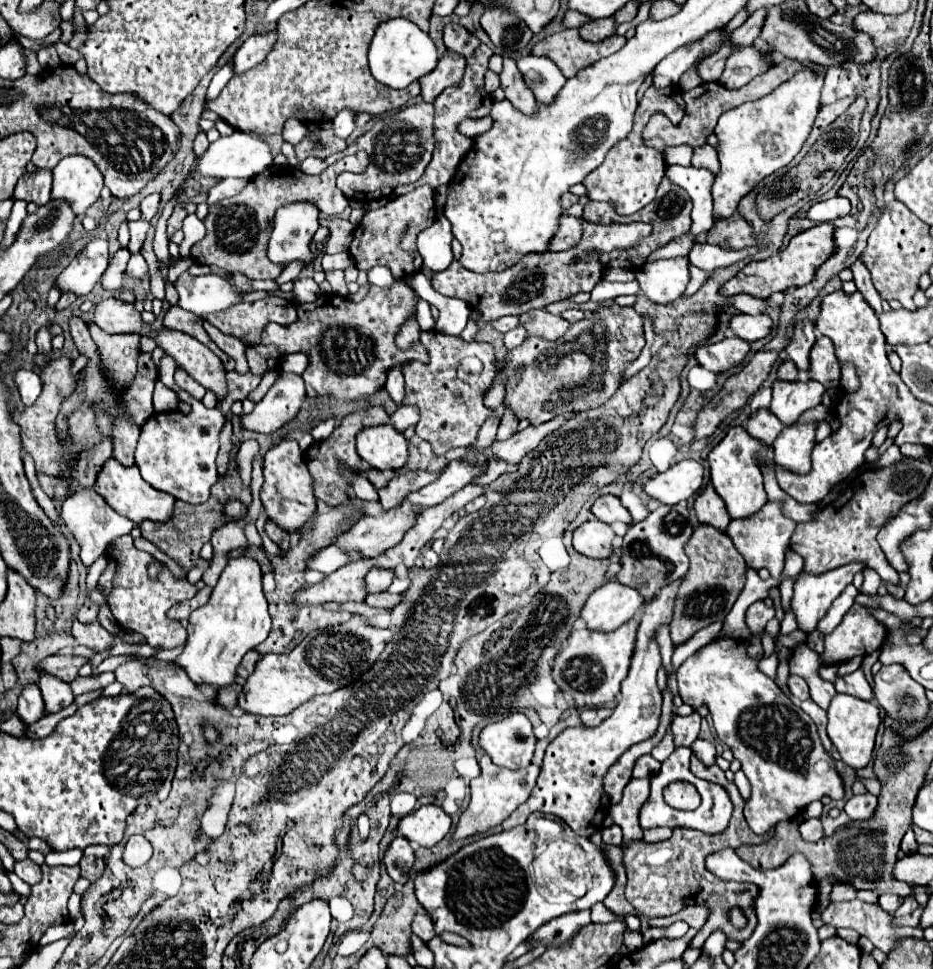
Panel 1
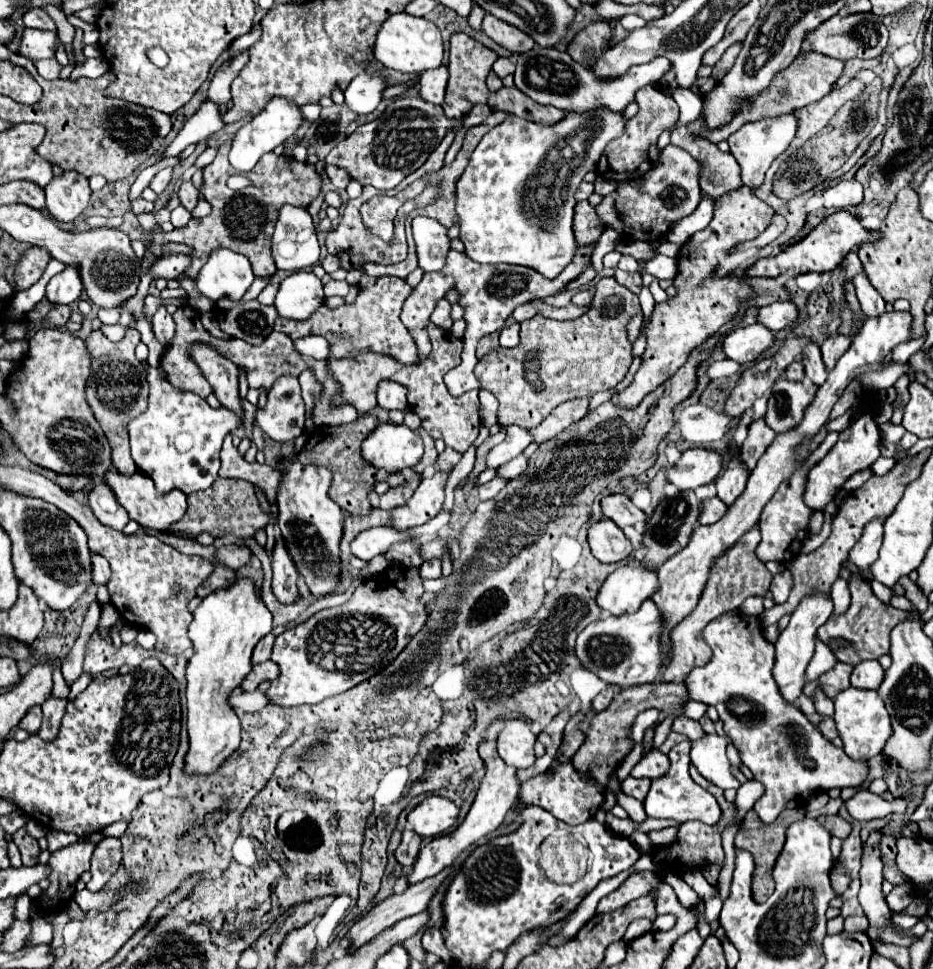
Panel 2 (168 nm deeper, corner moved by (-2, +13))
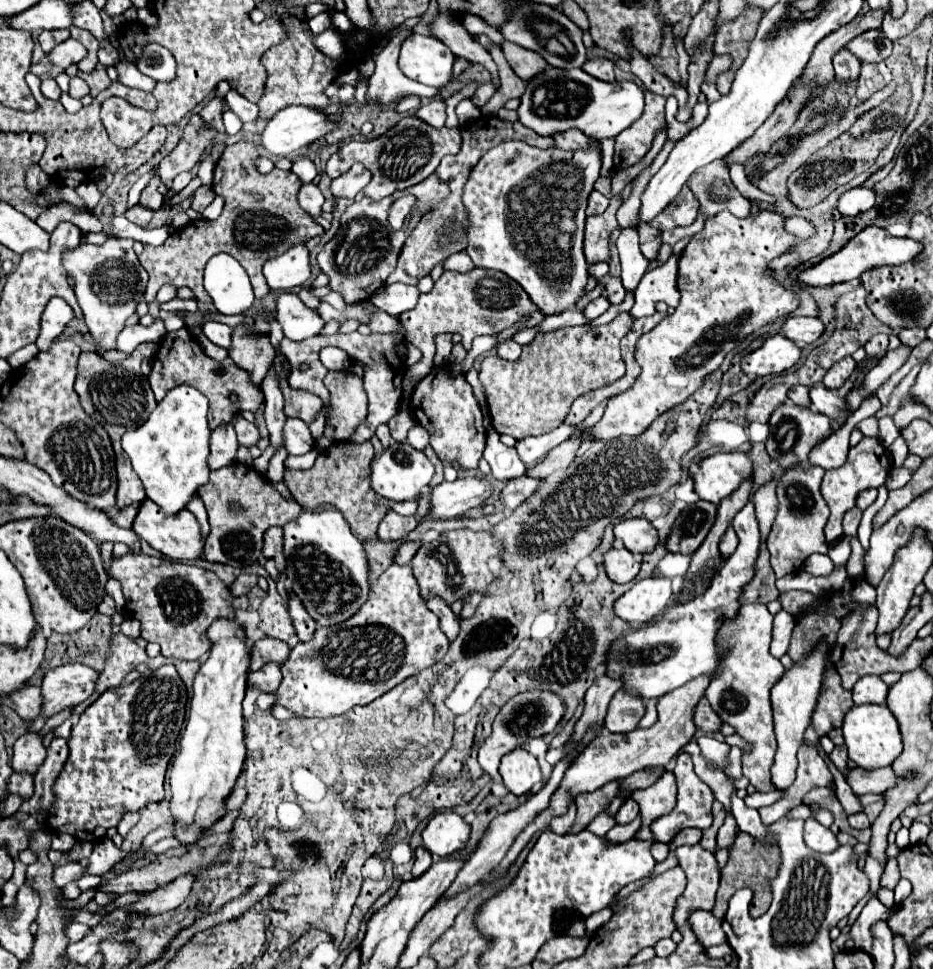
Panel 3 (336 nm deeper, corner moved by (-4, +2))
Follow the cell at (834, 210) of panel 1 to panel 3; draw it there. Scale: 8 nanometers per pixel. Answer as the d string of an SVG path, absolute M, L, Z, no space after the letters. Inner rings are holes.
M855 187L855 189L845 191L845 193L839 197L837 209L839 209L841 215L855 217L855 215L859 215L859 213L871 209L871 207L873 207L873 201L875 201L875 193L873 193L873 189Z

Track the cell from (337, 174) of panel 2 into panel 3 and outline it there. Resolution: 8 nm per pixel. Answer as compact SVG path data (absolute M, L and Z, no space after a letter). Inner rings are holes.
M355 163L349 171L345 171L343 175L331 181L331 193L335 197L353 199L363 189L363 185L369 183L369 179L371 179L371 173L361 163Z

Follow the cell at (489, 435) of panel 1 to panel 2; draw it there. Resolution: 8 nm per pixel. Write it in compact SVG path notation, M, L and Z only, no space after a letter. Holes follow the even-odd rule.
M470 446L462 455L461 461L453 468L449 474L447 484L445 486L445 502L443 509L449 512L452 511L454 506L454 490L461 480L466 478L473 470L476 460L476 448Z

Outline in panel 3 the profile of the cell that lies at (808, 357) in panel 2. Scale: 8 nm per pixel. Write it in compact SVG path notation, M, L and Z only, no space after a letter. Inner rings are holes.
M825 385L811 387L811 409L827 413L829 419L841 417L845 421L845 399L839 399L833 389L827 389Z

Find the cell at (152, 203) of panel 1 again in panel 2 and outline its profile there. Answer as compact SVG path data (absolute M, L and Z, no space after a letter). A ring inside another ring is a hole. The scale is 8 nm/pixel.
M163 168L163 170L153 178L151 190L155 190L157 194L161 194L161 192L167 188L167 184L171 182L171 178L173 178L173 168Z

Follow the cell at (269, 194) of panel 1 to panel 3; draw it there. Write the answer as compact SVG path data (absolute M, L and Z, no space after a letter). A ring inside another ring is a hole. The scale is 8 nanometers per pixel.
M240 140L233 145L227 145L221 159L215 167L215 179L213 179L213 191L215 195L225 199L223 213L215 221L191 221L181 229L173 231L169 239L155 247L145 245L143 253L139 255L141 265L149 273L149 285L145 289L145 301L155 301L157 291L163 285L173 287L189 287L197 301L209 305L211 299L207 297L207 291L203 289L203 269L205 263L215 253L229 253L233 255L243 269L247 269L247 275L251 277L253 291L257 299L263 299L271 289L263 277L263 265L267 259L277 257L285 253L285 249L293 247L297 241L307 241L315 235L323 233L323 227L313 221L313 217L299 207L295 201L295 193L303 185L295 173L291 171L271 171L267 175L261 175L255 167L255 159L259 157L256 145L252 141ZM239 169L245 169L247 175L239 173ZM249 189L249 193L245 191ZM253 195L261 195L263 199L257 201Z

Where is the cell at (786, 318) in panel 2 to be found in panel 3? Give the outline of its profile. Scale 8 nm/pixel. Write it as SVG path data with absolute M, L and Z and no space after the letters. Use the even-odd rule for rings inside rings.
M787 317L783 323L783 335L791 341L813 343L825 331L825 325L817 317Z

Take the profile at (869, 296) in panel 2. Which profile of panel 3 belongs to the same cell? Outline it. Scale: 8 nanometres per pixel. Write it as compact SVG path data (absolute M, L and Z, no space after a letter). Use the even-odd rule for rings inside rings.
M875 333L875 335L867 341L865 351L867 351L867 355L877 357L877 353L885 353L885 351L887 351L887 343L889 343L887 333Z

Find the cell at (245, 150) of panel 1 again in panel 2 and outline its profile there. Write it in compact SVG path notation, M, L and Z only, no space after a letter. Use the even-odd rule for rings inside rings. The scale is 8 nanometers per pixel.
M273 98L261 114L257 114L255 118L251 118L251 122L247 122L237 134L235 134L235 140L233 140L233 146L231 146L231 152L229 152L229 162L235 170L239 172L249 172L257 160L265 154L265 152L271 152L275 146L283 144L287 138L291 138L297 128L303 124L303 114L299 110L299 104L293 104L289 102L287 98Z

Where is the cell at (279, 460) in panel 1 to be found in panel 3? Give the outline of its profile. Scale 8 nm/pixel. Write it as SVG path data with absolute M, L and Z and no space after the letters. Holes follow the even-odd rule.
M325 505L319 511L301 511L297 519L283 527L287 559L287 579L307 613L323 627L333 627L349 619L369 595L367 559L361 541L351 533L341 511Z

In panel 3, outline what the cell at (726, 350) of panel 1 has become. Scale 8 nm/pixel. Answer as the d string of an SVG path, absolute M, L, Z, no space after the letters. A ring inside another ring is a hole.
M773 335L763 341L763 345L741 357L741 369L747 375L773 375L793 367L801 357L801 351L795 343L783 335Z

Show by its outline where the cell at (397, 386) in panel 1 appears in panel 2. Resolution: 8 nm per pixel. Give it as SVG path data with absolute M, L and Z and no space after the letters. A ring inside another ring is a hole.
M381 382L379 390L377 390L377 402L385 410L405 410L407 392L397 382Z

